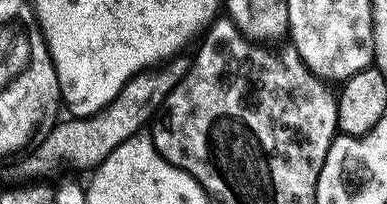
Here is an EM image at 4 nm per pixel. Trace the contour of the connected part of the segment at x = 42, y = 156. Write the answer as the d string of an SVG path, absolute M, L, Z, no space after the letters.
M179 55L165 62L161 67L147 69L144 73L137 73L118 92L116 99L112 99L112 103L108 103L99 113L93 113L90 117L75 117L73 119L65 119L66 121L59 120L57 122L59 125L39 143L38 150L23 163L23 171L30 176L27 178L42 179L45 178L42 177L45 173L58 173L61 169L86 169L85 171L97 169L99 163L104 159L108 159L108 155L112 155L112 151L116 151L116 147L120 147L120 143L124 143L124 139L135 137L153 122L158 110L166 102L166 97L181 83L184 75L190 69L190 61L184 58L185 56Z

